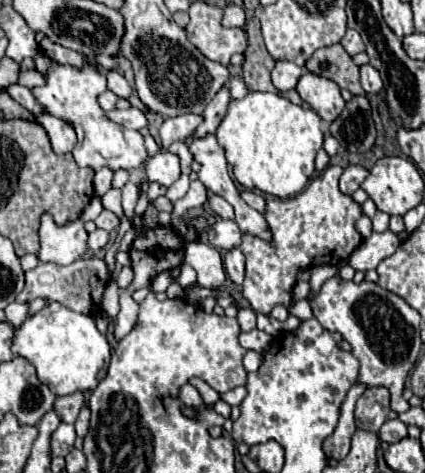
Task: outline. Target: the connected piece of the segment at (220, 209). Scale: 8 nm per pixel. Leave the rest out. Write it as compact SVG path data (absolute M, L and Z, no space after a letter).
M209 195L209 207L211 207L213 213L217 213L223 219L233 219L235 217L233 211L231 211L231 205L219 195Z

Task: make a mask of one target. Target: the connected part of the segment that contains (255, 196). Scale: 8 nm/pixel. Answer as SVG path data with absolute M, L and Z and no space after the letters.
M243 190L241 197L243 197L243 201L245 201L249 207L257 209L259 213L263 213L263 211L265 211L265 197L263 197L263 195L259 195L259 193L255 193L253 191Z

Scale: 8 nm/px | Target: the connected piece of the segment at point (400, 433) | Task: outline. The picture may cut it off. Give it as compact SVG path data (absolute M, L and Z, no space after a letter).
M395 419L395 421L385 421L383 423L383 427L379 429L379 437L381 437L381 441L385 441L385 443L397 443L399 439L403 439L403 437L407 437L407 425L403 423L403 421L399 421L399 419Z

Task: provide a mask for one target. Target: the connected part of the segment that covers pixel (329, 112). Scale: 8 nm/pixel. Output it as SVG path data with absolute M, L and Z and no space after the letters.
M305 71L301 75L301 79L297 83L297 93L327 123L333 123L345 107L339 87L333 81L319 77L315 73L309 73L309 71Z

